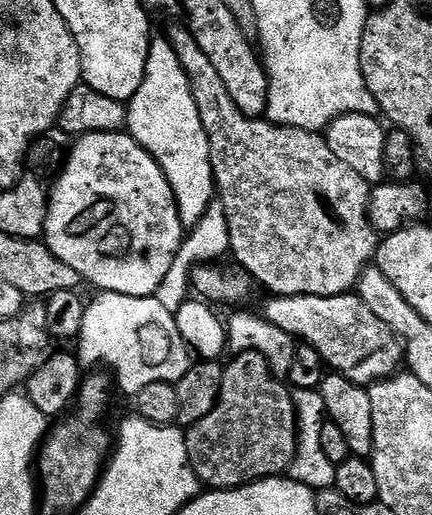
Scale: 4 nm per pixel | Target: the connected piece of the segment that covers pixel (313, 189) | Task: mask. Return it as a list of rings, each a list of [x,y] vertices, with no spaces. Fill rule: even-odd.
[[[180,23],[172,26],[170,33],[168,32],[168,40],[188,75],[192,95],[196,99],[196,107],[200,111],[200,123],[204,123],[204,131],[210,140],[210,162],[214,172],[214,184],[217,196],[220,198],[227,215],[228,235],[231,236],[229,252],[238,260],[235,262],[245,269],[261,288],[263,285],[268,291],[267,294],[270,295],[280,297],[299,297],[300,295],[341,297],[349,294],[357,286],[365,269],[375,260],[380,244],[380,234],[376,232],[370,222],[370,191],[372,185],[362,179],[356,171],[352,171],[343,160],[339,160],[339,157],[335,156],[335,152],[331,150],[322,133],[313,133],[307,129],[297,129],[287,125],[273,125],[272,122],[257,117],[245,117],[240,111],[240,107],[236,107],[236,103],[232,103],[232,95],[228,95],[228,87],[224,87],[212,59],[208,59],[208,55],[204,55],[204,51],[200,51],[200,47],[193,35],[190,34],[189,28]]]

